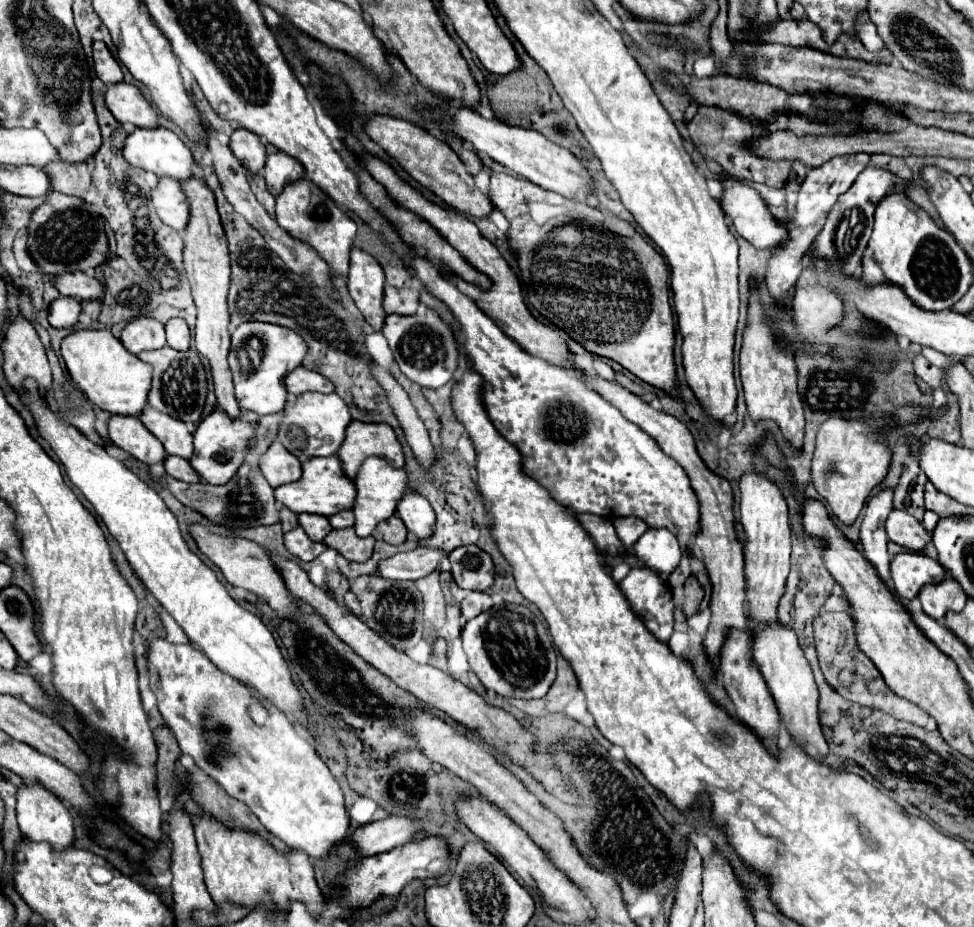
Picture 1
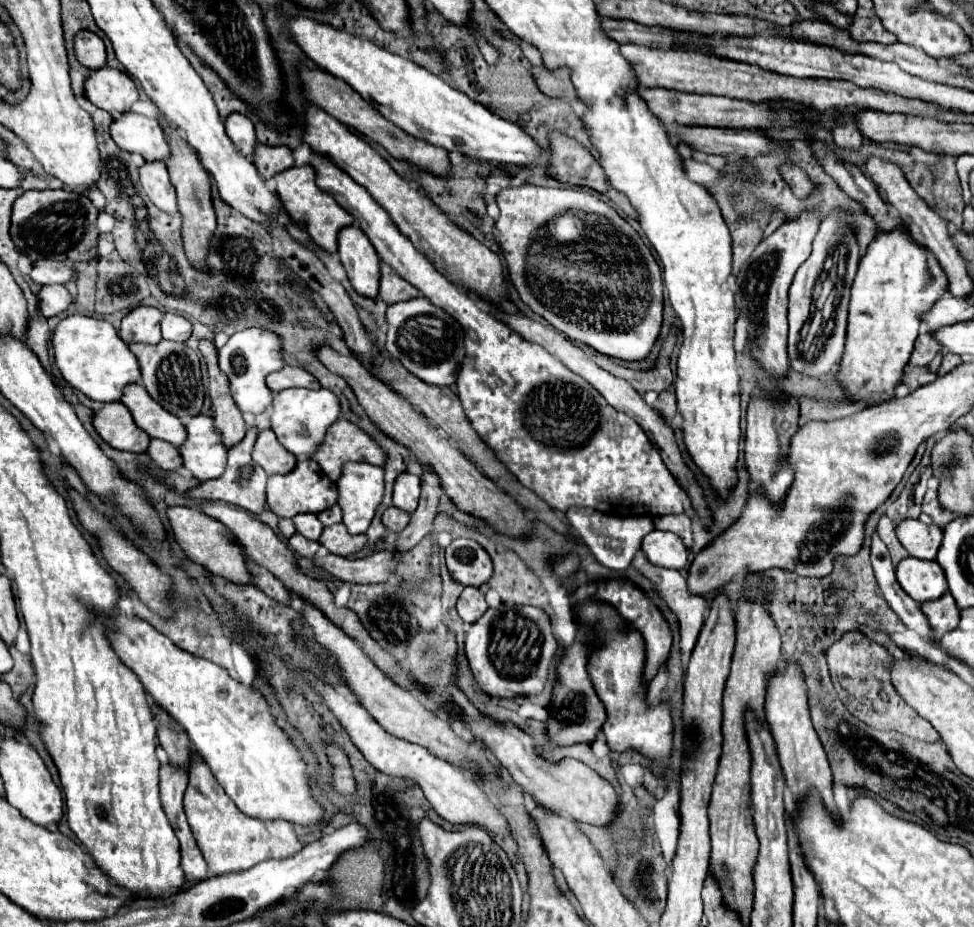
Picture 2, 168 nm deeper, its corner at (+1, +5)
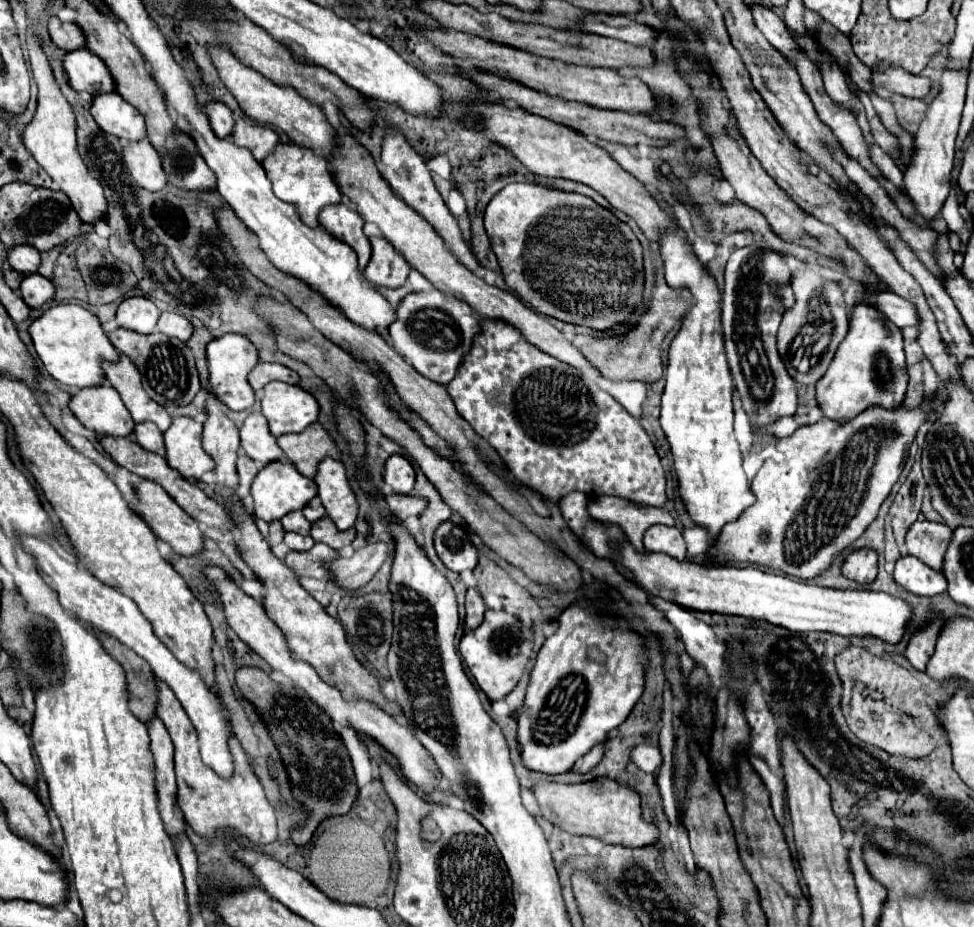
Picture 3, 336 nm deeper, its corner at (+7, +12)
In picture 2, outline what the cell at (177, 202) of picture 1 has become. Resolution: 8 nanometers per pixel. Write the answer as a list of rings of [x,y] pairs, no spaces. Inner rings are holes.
[[[151,161],[139,167],[139,177],[143,191],[147,197],[163,211],[175,213],[177,211],[177,197],[175,197],[175,187],[169,181],[169,173],[163,161]]]

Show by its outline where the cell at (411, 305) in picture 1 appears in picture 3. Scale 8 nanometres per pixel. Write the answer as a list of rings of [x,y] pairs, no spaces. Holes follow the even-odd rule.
[[[371,236],[369,240],[373,246],[373,254],[363,276],[375,286],[383,286],[383,288],[403,286],[411,270],[409,262],[385,238]]]

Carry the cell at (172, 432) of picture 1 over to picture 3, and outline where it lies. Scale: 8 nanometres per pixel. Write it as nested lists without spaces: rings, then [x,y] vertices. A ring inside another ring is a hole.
[[[121,354],[121,360],[117,364],[103,364],[103,368],[107,374],[107,382],[121,394],[135,424],[153,422],[161,432],[165,432],[171,426],[171,416],[161,404],[147,396],[147,392],[139,384],[141,376],[135,364],[127,356]]]

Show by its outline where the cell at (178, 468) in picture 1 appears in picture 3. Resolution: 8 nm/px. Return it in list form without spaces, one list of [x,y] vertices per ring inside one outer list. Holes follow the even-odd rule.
[[[143,422],[143,424],[137,424],[137,426],[135,426],[135,436],[137,436],[137,442],[139,442],[145,450],[165,456],[163,432],[161,432],[161,430],[159,430],[153,422]]]

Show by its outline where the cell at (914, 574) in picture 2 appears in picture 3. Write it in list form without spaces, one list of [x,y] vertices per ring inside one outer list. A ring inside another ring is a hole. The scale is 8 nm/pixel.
[[[915,556],[899,558],[895,564],[895,582],[917,596],[937,596],[947,590],[945,576]]]

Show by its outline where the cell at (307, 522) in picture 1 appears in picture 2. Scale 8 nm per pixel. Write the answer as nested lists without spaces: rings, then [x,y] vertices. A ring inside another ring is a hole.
[[[313,513],[295,515],[293,523],[295,523],[297,533],[301,533],[305,539],[311,539],[311,541],[317,541],[319,535],[321,535],[321,531],[323,531],[323,525],[319,523],[317,515],[313,515]]]

